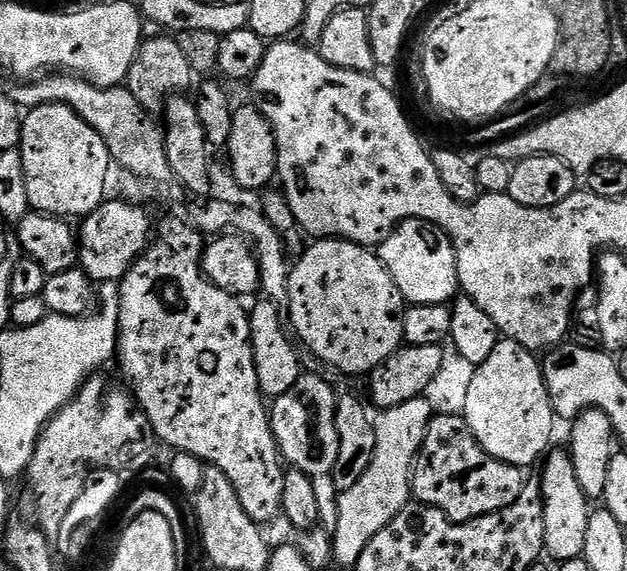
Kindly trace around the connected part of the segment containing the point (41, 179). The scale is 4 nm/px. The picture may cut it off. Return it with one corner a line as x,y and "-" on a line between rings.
65,103
42,105
31,108
24,116
22,137
18,148
22,157
22,169
26,177
28,206
33,211
61,217
83,217
98,209
105,202
104,190
108,187
108,167
113,166
112,154
106,149
102,137
78,113
74,113

